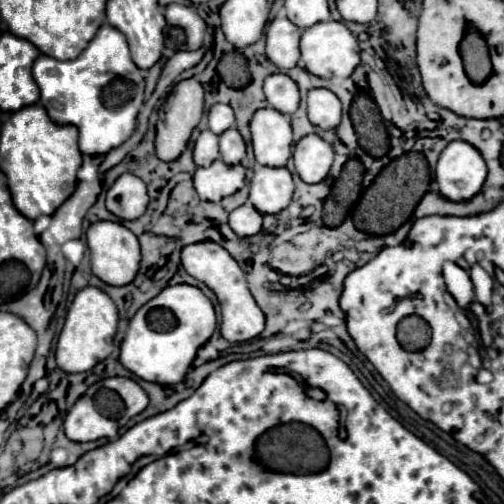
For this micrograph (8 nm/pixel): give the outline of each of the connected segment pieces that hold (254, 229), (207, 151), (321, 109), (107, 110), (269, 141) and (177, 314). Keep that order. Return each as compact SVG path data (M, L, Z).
M251 203L237 207L229 215L229 227L241 237L257 235L261 231L261 221L263 221L263 215Z
M201 131L195 147L193 147L193 159L197 167L209 167L217 157L219 157L219 137L211 131Z
M311 89L307 97L309 121L321 129L333 129L341 121L341 101L329 89Z
M101 25L87 49L73 61L59 61L39 55L33 63L33 79L41 91L41 105L57 125L77 125L79 149L83 155L105 155L121 147L137 129L137 115L143 105L145 81L131 61L125 35L111 25Z
M273 107L257 109L249 129L257 163L285 167L291 157L291 125L287 117Z
M193 285L165 287L157 297L145 303L129 321L125 339L121 341L119 361L125 369L145 381L175 385L191 367L197 349L209 341L217 327L213 303Z

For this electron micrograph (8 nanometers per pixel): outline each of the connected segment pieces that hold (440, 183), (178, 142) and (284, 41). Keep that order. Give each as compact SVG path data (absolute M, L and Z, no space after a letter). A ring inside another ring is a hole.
M451 141L441 151L435 181L443 197L451 201L467 201L481 191L485 177L485 159L467 141Z
M195 77L179 81L175 85L175 89L171 91L171 95L167 97L167 101L163 103L163 107L159 109L157 139L155 139L157 157L163 159L163 161L177 159L183 153L183 149L185 149L185 145L191 137L191 131L201 121L201 115L203 115L203 87L201 87L201 83Z
M285 15L275 17L267 27L267 57L279 69L291 69L299 61L301 29Z

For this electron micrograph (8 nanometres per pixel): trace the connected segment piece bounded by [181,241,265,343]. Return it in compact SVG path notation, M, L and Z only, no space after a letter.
M213 241L191 243L191 245L183 247L183 251L181 251L181 265L185 267L185 271L191 277L195 277L197 281L203 281L217 295L217 299L221 303L221 335L227 341L231 341L231 343L247 341L247 339L257 337L265 329L265 315L257 307L253 295L249 293L245 273L237 265L237 261L233 261L233 257L229 257L229 253L225 253L225 249L221 249L221 245L217 245Z

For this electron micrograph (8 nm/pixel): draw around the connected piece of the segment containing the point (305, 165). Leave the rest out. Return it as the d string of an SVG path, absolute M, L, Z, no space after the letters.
M317 133L305 135L295 145L295 171L305 183L319 183L327 177L333 163L333 147Z

